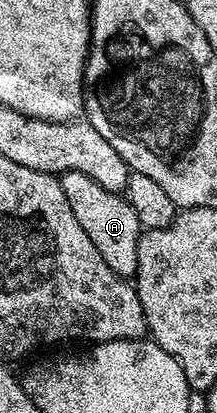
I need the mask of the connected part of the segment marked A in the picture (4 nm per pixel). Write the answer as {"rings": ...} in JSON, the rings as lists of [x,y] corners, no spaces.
{"rings":[[[65,172],[59,176],[61,190],[65,190],[65,202],[69,202],[69,210],[81,222],[81,230],[89,234],[89,242],[97,246],[105,264],[113,270],[113,274],[124,278],[134,277],[137,270],[137,246],[141,235],[141,227],[137,213],[126,195],[105,190],[101,182],[93,182],[89,174]]]}

